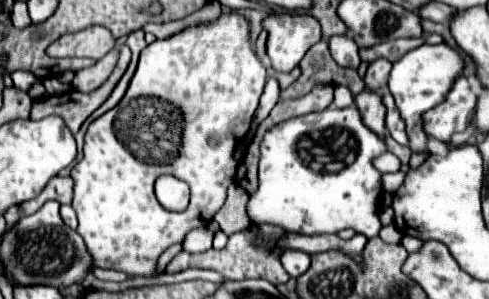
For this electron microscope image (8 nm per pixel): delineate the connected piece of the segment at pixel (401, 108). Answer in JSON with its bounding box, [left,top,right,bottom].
[386,44,464,152]

